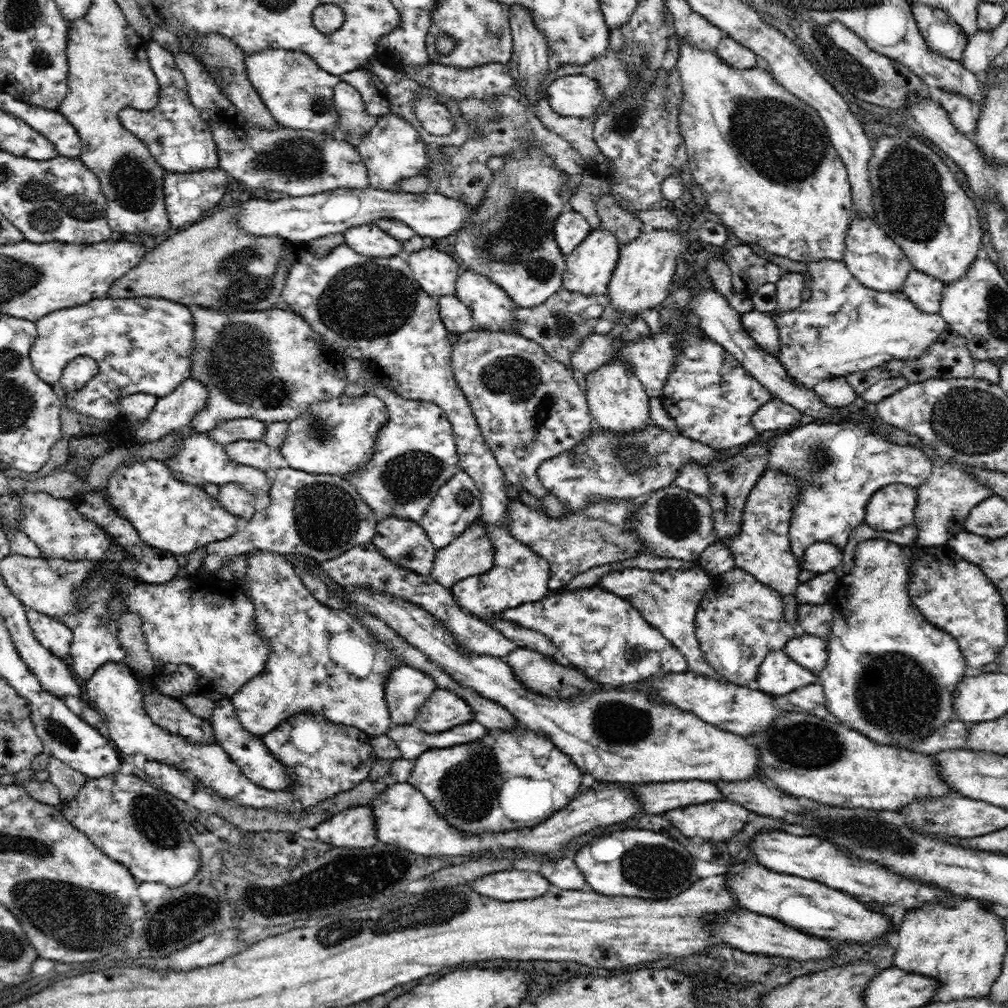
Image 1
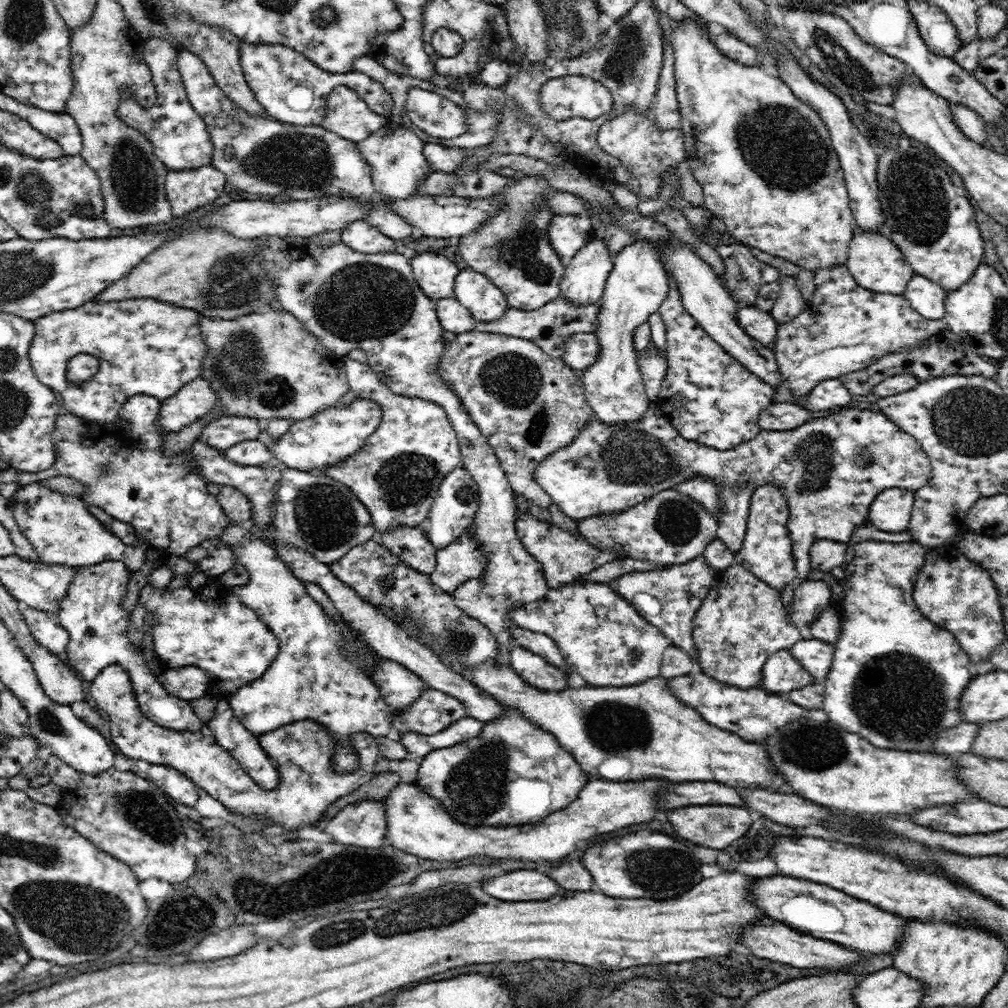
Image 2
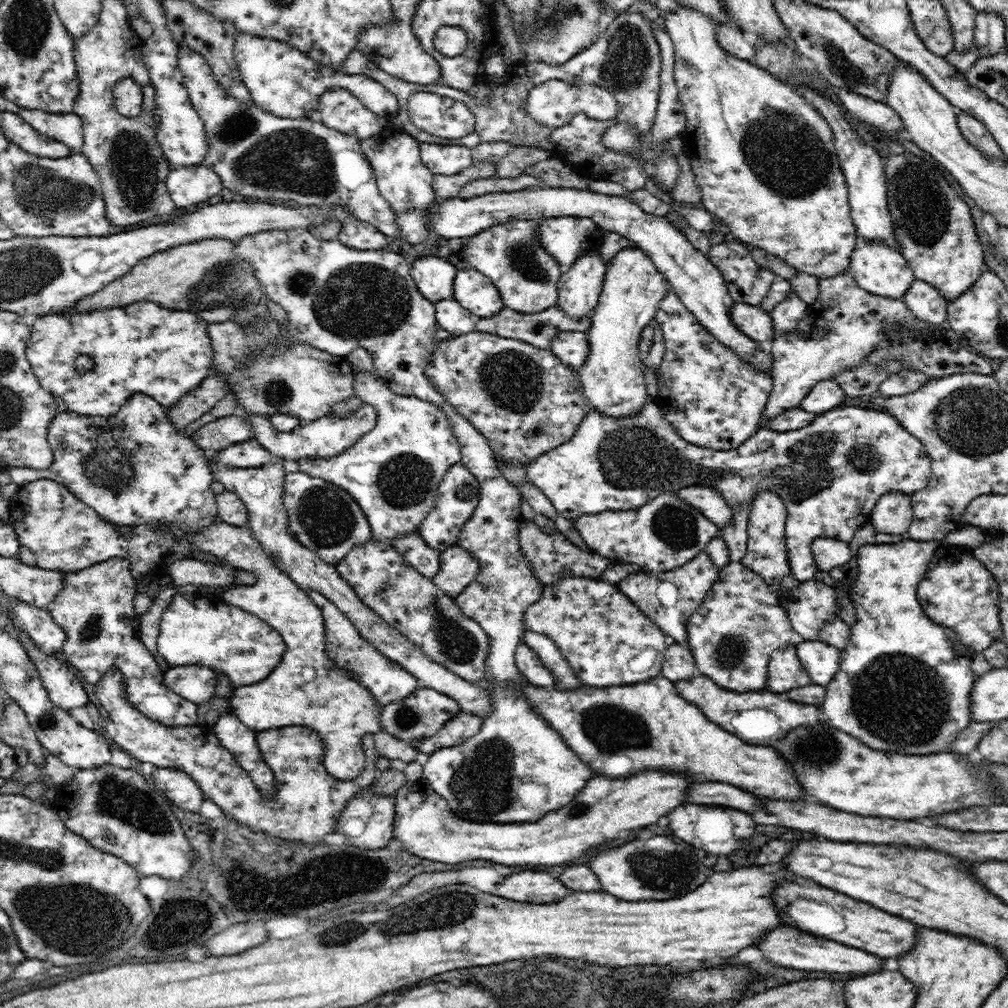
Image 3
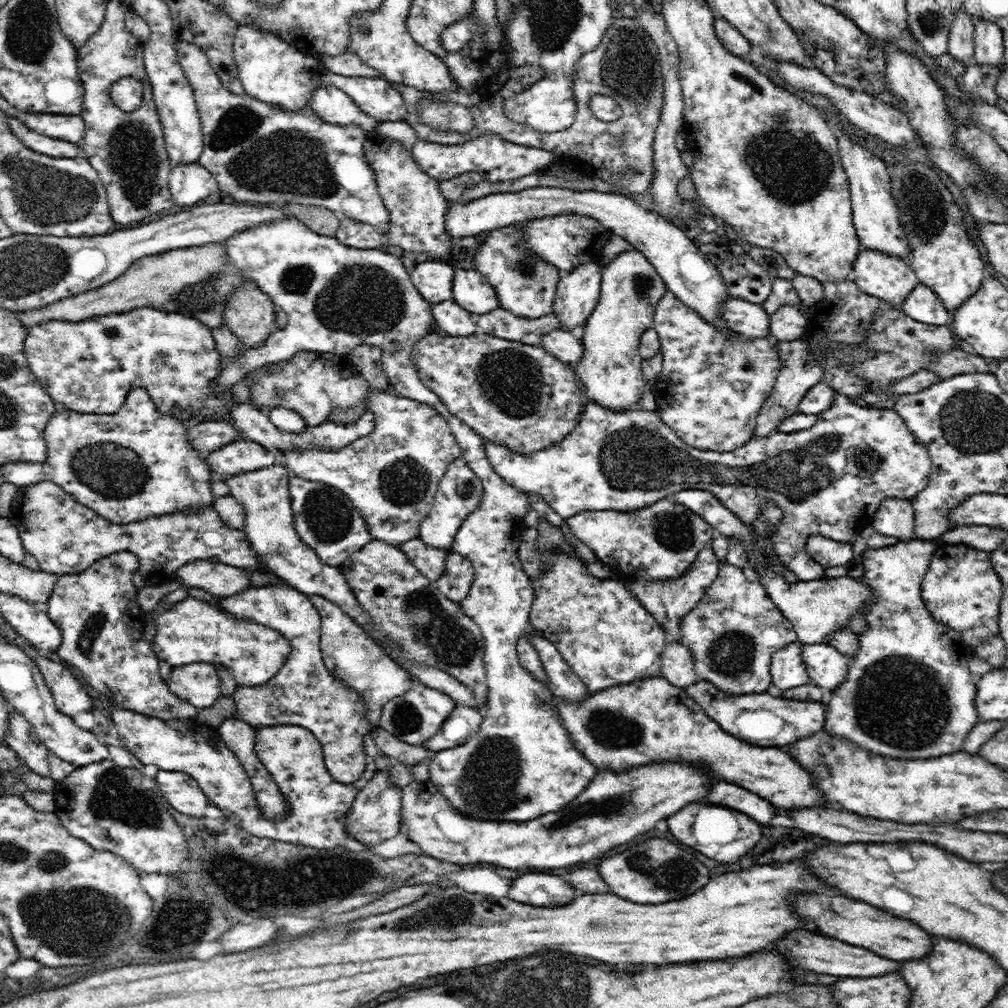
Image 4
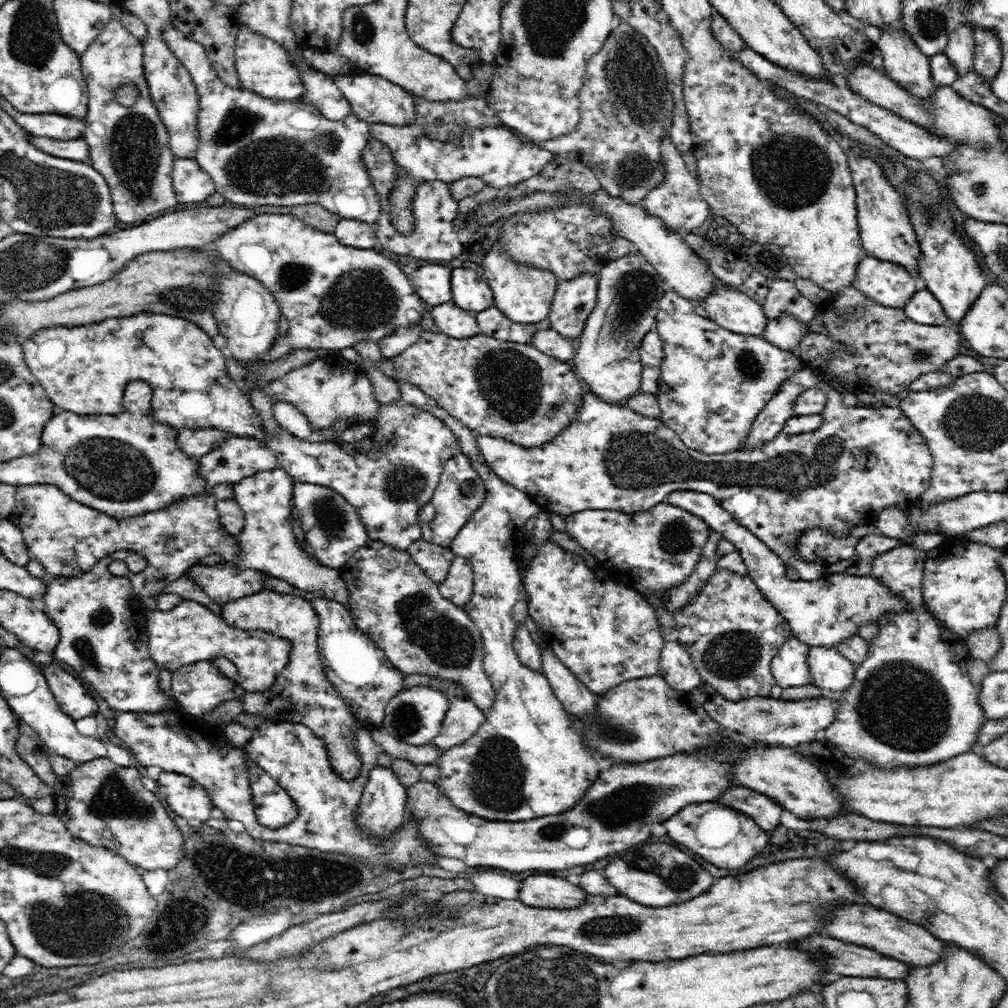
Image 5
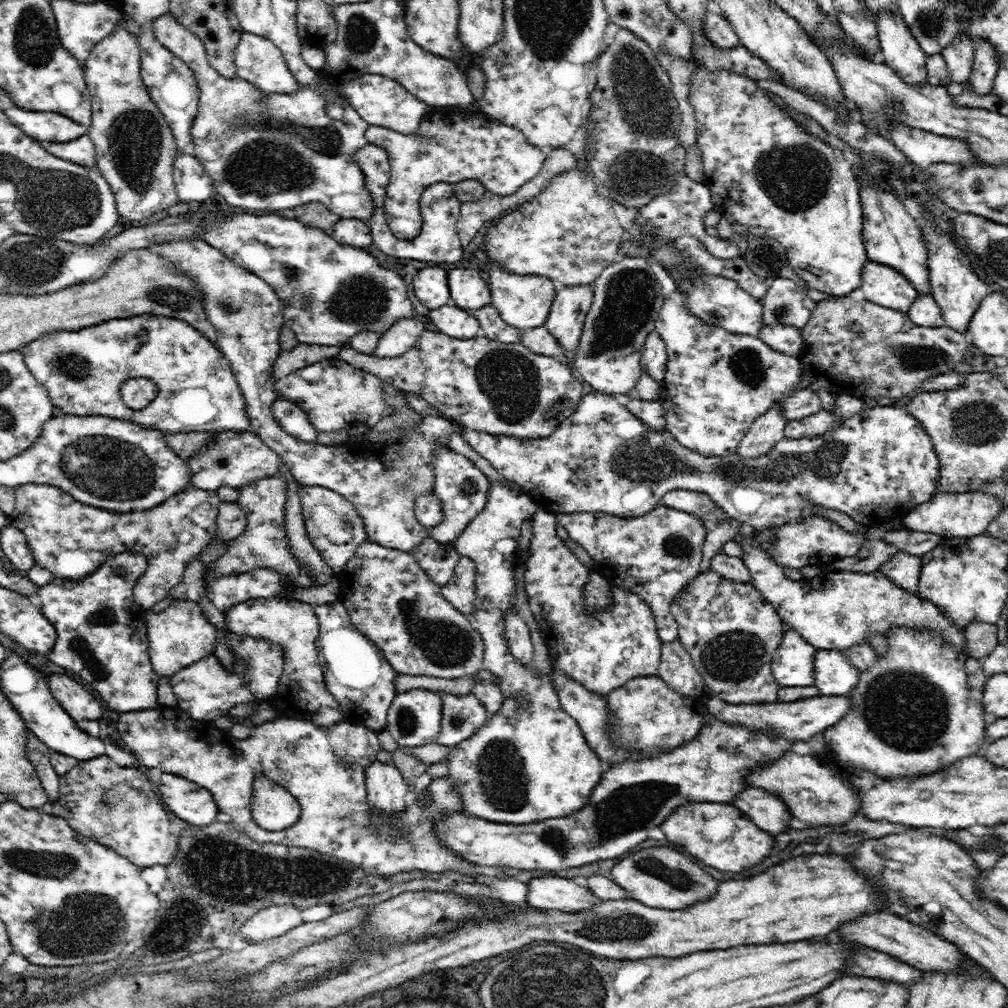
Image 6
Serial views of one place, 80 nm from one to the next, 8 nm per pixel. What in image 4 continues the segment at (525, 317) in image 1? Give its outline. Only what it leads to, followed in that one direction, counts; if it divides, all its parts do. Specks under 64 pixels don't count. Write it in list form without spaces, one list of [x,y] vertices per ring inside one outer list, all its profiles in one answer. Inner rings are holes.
[[[502,307],[477,316],[476,321],[477,332],[527,345],[540,345],[545,334],[561,328],[561,322],[553,312],[540,318],[520,318]]]

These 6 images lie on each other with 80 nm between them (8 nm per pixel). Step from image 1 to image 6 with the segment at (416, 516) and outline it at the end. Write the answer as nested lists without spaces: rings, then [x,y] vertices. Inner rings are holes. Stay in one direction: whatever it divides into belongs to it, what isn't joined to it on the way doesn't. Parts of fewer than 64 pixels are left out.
[[[200,237],[189,241],[168,241],[164,245],[150,246],[151,250],[157,252],[162,258],[173,262],[181,272],[185,272],[198,282],[198,288],[203,290],[204,310],[208,320],[216,328],[216,346],[229,360],[231,369],[235,374],[238,386],[246,400],[246,411],[250,417],[252,431],[270,447],[281,458],[281,463],[286,466],[300,485],[323,486],[346,497],[352,502],[362,519],[367,532],[367,541],[376,542],[380,546],[390,547],[404,552],[419,546],[427,537],[429,532],[415,517],[414,501],[419,494],[433,490],[434,484],[434,461],[436,449],[448,447],[445,440],[453,433],[453,424],[441,416],[430,416],[422,418],[413,432],[387,442],[371,443],[363,441],[356,447],[348,444],[338,446],[321,446],[316,443],[306,443],[290,437],[278,425],[274,419],[272,406],[276,402],[274,384],[272,379],[272,368],[280,354],[280,328],[285,324],[283,317],[284,304],[272,287],[264,282],[262,278],[252,274],[249,270],[238,266],[232,259],[226,257],[221,250],[214,248],[209,242]]]

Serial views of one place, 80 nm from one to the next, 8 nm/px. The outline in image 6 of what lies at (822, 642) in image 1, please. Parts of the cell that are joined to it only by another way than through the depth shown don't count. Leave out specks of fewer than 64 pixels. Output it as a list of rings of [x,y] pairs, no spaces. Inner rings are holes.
[[[817,649],[814,654],[814,683],[820,695],[848,695],[859,684],[859,672],[843,651]]]

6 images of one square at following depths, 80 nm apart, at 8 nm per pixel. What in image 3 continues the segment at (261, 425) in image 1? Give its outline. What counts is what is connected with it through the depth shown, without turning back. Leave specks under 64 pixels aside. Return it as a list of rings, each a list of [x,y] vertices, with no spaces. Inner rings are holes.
[[[231,415],[201,426],[194,432],[191,440],[204,451],[208,459],[218,451],[250,438],[254,438],[252,423],[246,418]]]

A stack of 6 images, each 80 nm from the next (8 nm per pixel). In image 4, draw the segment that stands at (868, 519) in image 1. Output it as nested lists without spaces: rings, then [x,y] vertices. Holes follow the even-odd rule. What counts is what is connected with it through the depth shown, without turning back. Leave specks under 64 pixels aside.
[[[890,497],[880,502],[872,526],[884,536],[896,536],[900,541],[915,539],[914,507],[910,500]]]

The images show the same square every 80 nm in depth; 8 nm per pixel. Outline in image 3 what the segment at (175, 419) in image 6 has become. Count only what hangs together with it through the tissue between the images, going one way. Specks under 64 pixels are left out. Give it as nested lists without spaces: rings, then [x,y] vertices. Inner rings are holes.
[[[132,302],[122,308],[100,308],[90,312],[50,313],[38,317],[31,326],[31,335],[26,343],[25,355],[33,373],[44,390],[51,392],[71,412],[110,418],[121,410],[128,399],[136,393],[147,394],[162,407],[172,407],[182,396],[192,392],[212,367],[212,345],[208,324],[189,310],[174,310],[154,302]],[[80,355],[93,358],[94,368],[78,371],[74,360]],[[364,403],[348,418],[338,418],[330,414],[310,423],[302,422],[294,431],[289,432],[276,431],[268,417],[247,414],[244,418],[252,423],[254,438],[271,452],[275,460],[281,462],[294,460],[297,463],[297,460],[305,458],[330,458],[342,454],[375,428],[378,413],[376,413],[376,408]]]

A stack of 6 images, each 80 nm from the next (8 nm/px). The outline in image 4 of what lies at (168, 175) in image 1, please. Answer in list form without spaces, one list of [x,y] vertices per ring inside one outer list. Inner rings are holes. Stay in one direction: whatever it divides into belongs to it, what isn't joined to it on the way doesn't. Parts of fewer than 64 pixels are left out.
[[[198,161],[171,167],[168,187],[176,205],[192,208],[219,191],[214,175]]]

